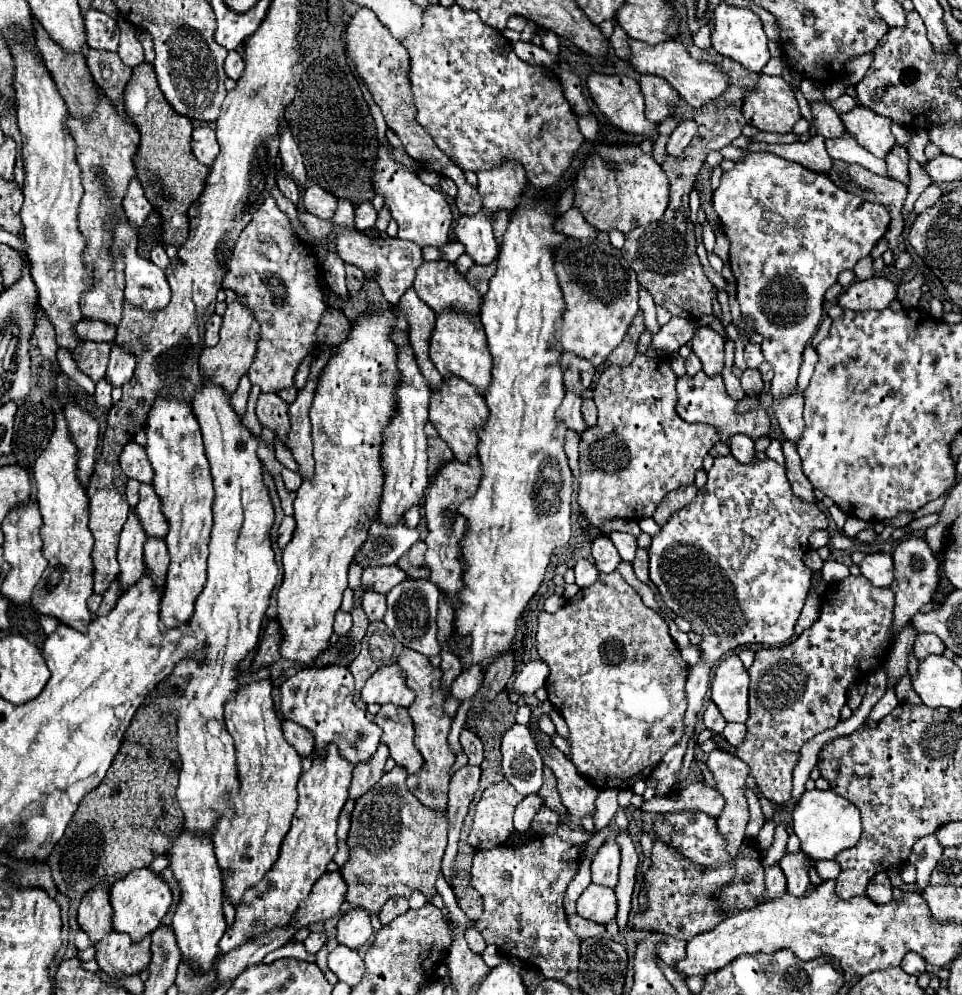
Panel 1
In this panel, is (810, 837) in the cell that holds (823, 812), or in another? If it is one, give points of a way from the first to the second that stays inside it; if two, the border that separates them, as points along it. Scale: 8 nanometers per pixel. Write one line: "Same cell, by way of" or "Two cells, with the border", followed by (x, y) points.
Same cell, by way of (820, 830)

